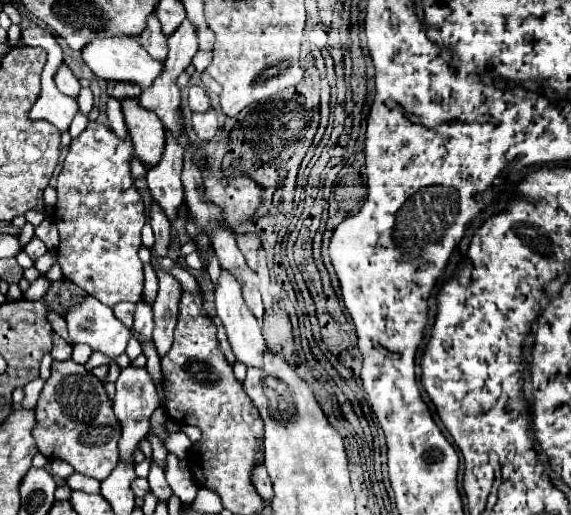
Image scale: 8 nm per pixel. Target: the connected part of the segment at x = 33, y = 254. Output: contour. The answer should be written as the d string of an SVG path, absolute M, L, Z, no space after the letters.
M33 237L33 239L23 247L23 251L25 251L33 261L37 261L41 255L47 253L47 247L43 245L43 241L39 241L37 237Z

